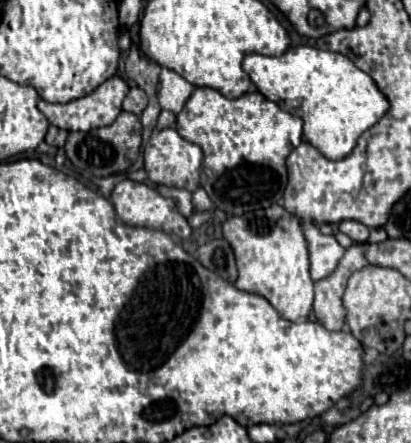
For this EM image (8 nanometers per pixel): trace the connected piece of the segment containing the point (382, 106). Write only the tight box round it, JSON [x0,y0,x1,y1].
[242,46,390,160]

